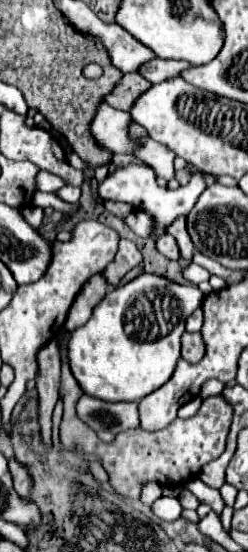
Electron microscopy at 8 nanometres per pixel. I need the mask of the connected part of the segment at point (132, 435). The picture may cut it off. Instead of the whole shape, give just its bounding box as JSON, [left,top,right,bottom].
[60,349,232,497]

